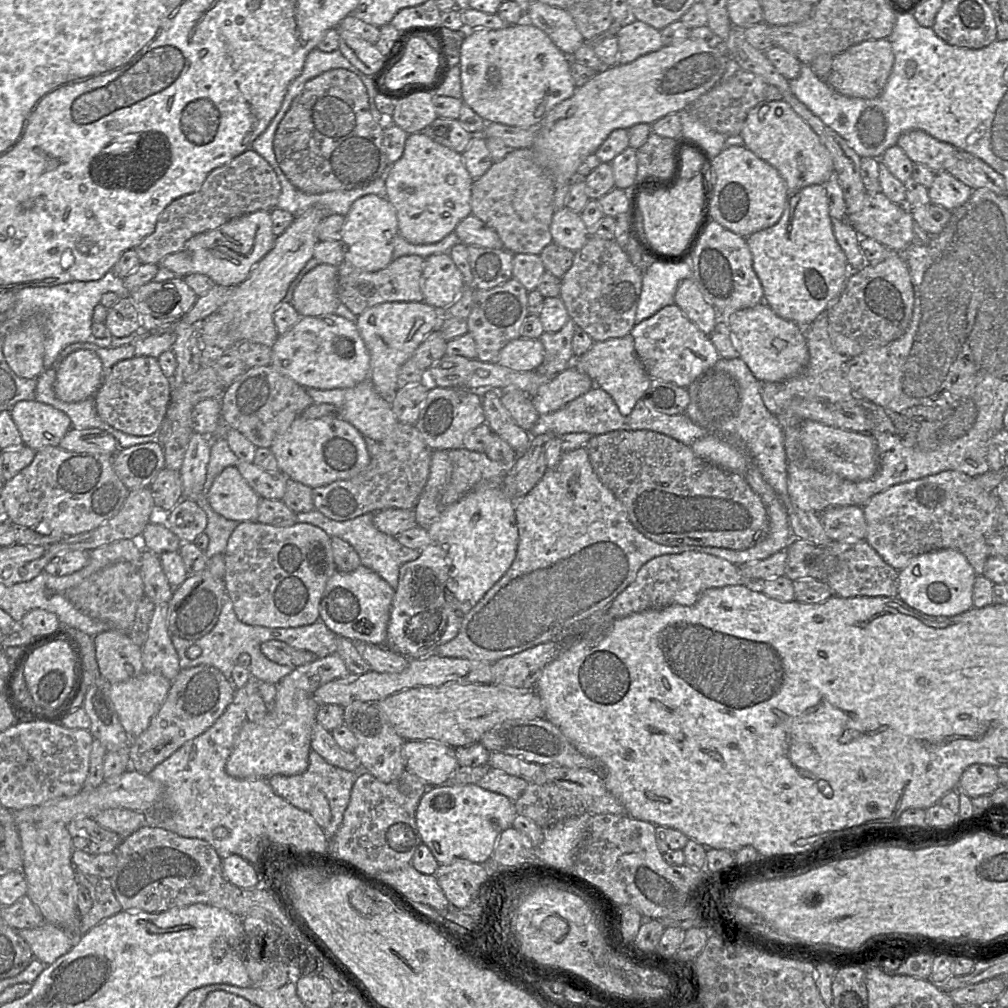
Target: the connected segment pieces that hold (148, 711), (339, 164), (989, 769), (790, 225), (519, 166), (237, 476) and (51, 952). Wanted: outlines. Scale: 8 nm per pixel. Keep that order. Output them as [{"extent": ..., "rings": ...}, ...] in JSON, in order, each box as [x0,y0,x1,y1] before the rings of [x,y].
[{"extent":[110,672,170,739],"rings":[[[143,672],[126,682],[111,684],[110,699],[130,739],[137,738],[148,728],[170,687],[170,680],[150,672]]]},{"extent":[273,68,391,195],"rings":[[[344,68],[330,69],[305,83],[276,130],[273,149],[290,183],[309,195],[364,188],[381,176],[387,178],[391,166],[383,146],[383,127],[371,114],[367,89],[355,73]]]},{"extent":[956,764,1001,798],"rings":[[[973,764],[962,774],[956,789],[964,792],[969,797],[974,798],[981,795],[990,795],[1001,782],[997,769],[992,765]]]},{"extent":[746,184,850,328],"rings":[[[814,184],[797,191],[789,191],[785,210],[773,226],[752,233],[746,238],[752,253],[753,269],[764,292],[764,302],[780,317],[805,328],[826,312],[842,293],[850,276],[850,268],[833,233],[828,199],[824,184]]]},{"extent":[471,148,555,255],"rings":[[[532,148],[511,149],[485,174],[474,179],[471,214],[497,232],[507,251],[539,255],[553,241],[550,224],[554,214],[554,193],[555,182],[537,162]]]},{"extent":[206,466,261,521],"rings":[[[235,466],[226,467],[215,478],[206,498],[212,509],[228,520],[257,521],[261,497]]]},{"extent":[18,922,73,965],"rings":[[[48,922],[33,929],[18,931],[30,946],[34,958],[45,965],[51,965],[73,946],[73,936],[62,928]]]}]

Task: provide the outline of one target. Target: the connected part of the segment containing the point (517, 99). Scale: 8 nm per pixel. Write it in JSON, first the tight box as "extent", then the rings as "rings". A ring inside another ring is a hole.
{"extent":[460,19,576,127],"rings":[[[523,19],[502,29],[466,30],[460,51],[462,101],[486,123],[512,127],[538,127],[560,102],[570,98],[576,86],[570,73],[571,57],[564,54],[541,29]]]}

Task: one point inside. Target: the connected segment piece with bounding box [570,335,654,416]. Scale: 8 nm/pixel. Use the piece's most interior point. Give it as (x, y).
(613, 364)

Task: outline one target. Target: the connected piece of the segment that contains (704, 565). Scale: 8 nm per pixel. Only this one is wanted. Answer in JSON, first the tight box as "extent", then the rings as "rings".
{"extent":[605,552,744,618],"rings":[[[699,552],[661,555],[645,563],[635,580],[605,610],[613,618],[622,618],[671,605],[691,606],[707,589],[742,583],[744,578],[741,568],[722,558]]]}

